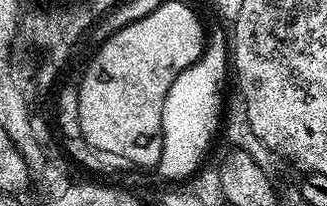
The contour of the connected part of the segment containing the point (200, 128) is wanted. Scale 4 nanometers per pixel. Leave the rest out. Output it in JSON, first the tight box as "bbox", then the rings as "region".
{"bbox":[157,28,229,180],"region":[[[215,28],[206,33],[203,53],[186,68],[169,86],[163,111],[163,145],[161,158],[157,165],[167,180],[183,180],[199,168],[199,163],[211,148],[211,139],[221,128],[224,119],[225,91],[223,79],[229,76],[229,36],[225,31]]]}

